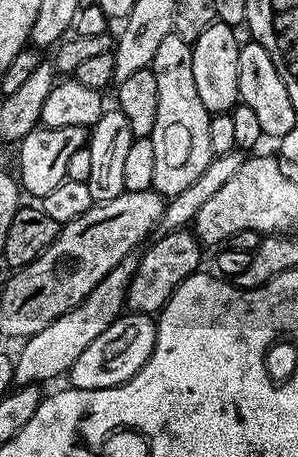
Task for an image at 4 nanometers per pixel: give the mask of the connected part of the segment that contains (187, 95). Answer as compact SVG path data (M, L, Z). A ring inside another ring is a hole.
M167 36L158 46L151 62L154 78L158 78L158 118L152 131L154 166L152 188L161 197L175 198L194 186L198 178L210 167L214 159L210 126L212 116L198 98L192 69L192 45L181 36ZM164 195L164 196L163 196Z

